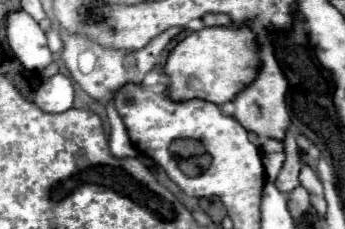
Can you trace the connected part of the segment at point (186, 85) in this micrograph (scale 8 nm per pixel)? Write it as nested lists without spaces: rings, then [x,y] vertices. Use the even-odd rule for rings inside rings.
[[[248,26],[242,28],[202,28],[198,32],[188,34],[182,42],[174,46],[168,54],[166,64],[162,66],[162,74],[170,80],[168,96],[174,102],[200,98],[212,104],[230,102],[238,90],[250,84],[256,76],[258,64],[258,46],[254,42],[254,34]]]

